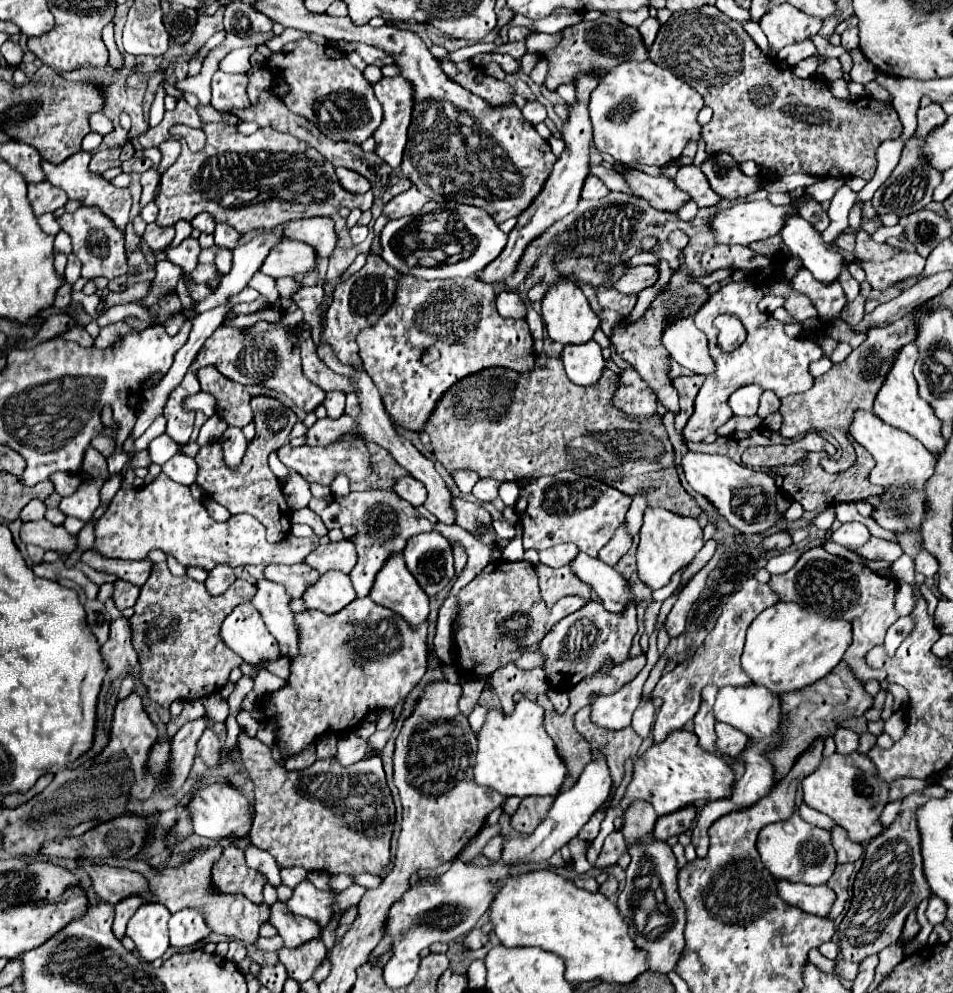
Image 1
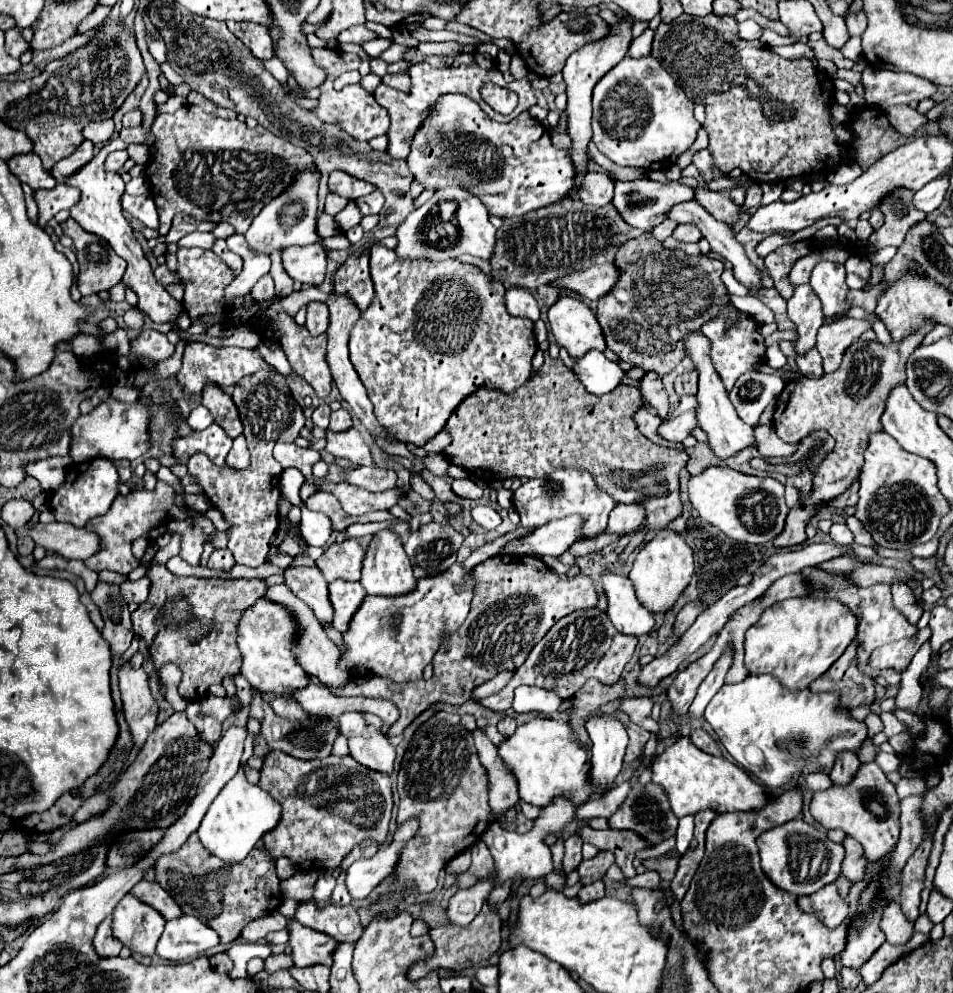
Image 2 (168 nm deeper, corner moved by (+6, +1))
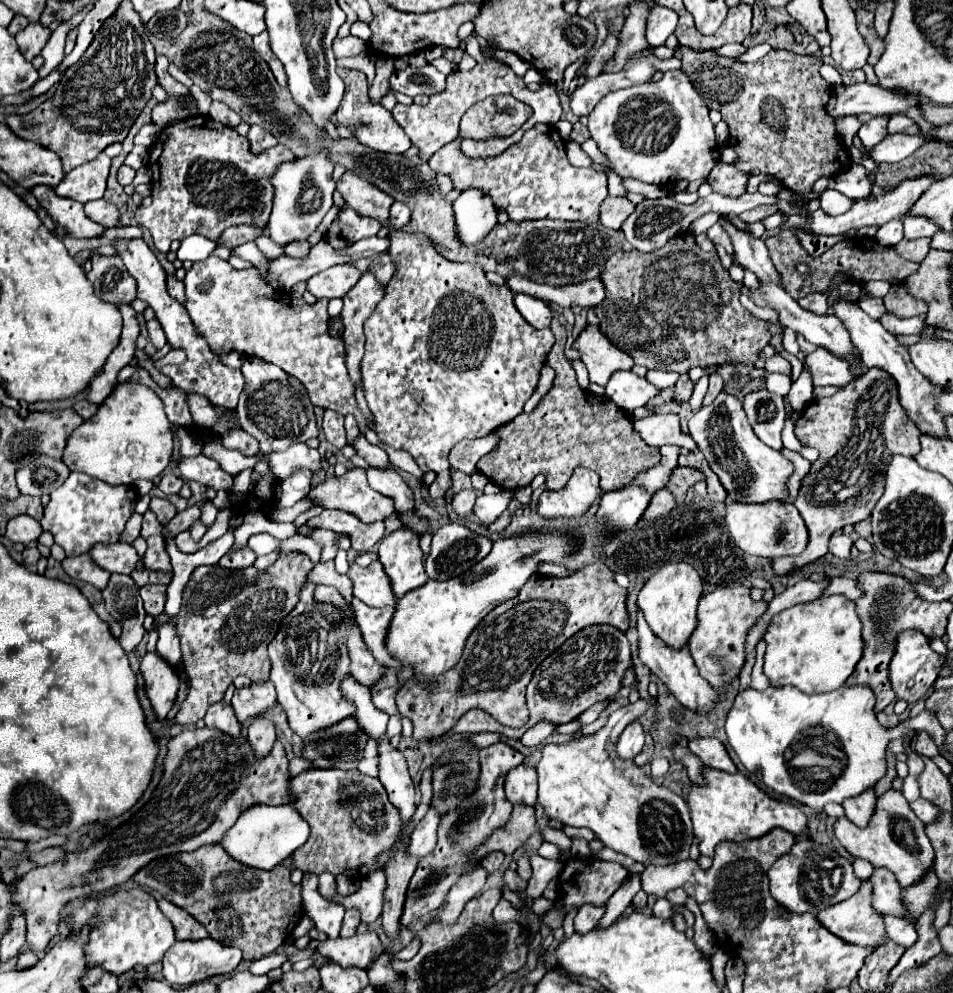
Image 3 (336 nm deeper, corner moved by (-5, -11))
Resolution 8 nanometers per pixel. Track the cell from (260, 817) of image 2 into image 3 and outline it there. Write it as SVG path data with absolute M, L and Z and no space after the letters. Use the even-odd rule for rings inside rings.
M251 806L245 810L235 826L227 832L221 846L229 852L231 858L239 860L245 866L259 870L273 870L283 864L297 848L301 848L309 838L309 824L293 806Z

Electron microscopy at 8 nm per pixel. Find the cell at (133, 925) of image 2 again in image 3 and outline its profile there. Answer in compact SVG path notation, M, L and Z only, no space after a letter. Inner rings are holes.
M143 888L117 890L103 898L89 898L83 906L75 908L67 916L69 932L79 936L83 928L89 928L89 938L83 944L85 966L91 970L101 966L105 972L121 976L133 970L133 966L149 966L163 958L163 954L175 944L173 924L163 916L157 900Z

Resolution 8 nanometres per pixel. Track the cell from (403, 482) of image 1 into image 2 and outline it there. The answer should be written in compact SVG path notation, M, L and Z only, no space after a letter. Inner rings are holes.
M360 466L348 476L346 482L370 492L384 492L384 490L396 488L396 472L374 468L374 466Z

